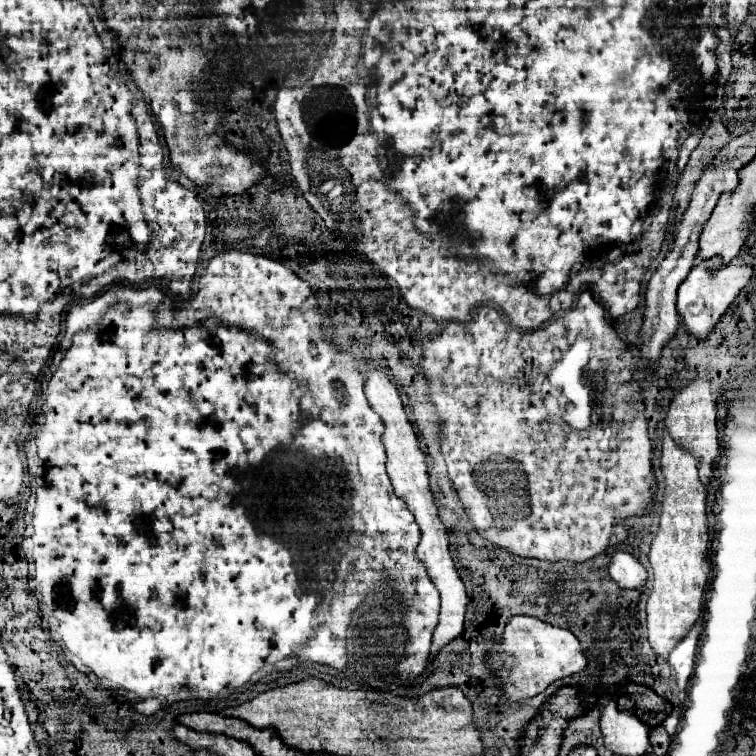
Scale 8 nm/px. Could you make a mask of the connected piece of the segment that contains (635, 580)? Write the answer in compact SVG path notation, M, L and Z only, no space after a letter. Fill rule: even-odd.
M616 552L612 556L608 572L620 588L638 588L648 578L648 572L644 570L644 566L628 552Z

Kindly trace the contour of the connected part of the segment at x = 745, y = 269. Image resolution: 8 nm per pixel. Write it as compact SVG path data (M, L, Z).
M710 260L704 264L696 264L678 288L678 316L684 330L698 340L706 340L750 278L752 268L740 262L730 262L724 266L720 260Z

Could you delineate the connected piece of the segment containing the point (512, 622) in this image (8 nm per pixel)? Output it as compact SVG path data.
M516 614L508 620L502 644L490 652L488 664L496 668L502 680L504 700L520 702L544 692L552 682L582 672L586 668L586 656L578 638L564 628L550 626L534 616Z

